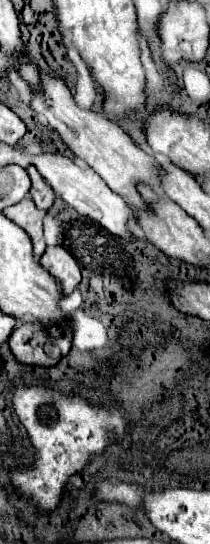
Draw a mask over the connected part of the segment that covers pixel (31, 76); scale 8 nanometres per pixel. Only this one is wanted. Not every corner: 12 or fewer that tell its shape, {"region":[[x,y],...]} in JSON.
{"region":[[20,64],[18,72],[32,88],[38,86],[38,70],[34,64]]}

